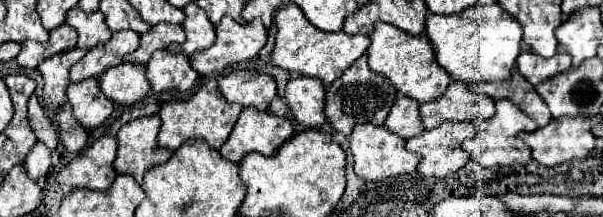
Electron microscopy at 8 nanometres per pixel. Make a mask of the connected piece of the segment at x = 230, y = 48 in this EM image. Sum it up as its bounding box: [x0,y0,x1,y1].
[190,17,266,75]

